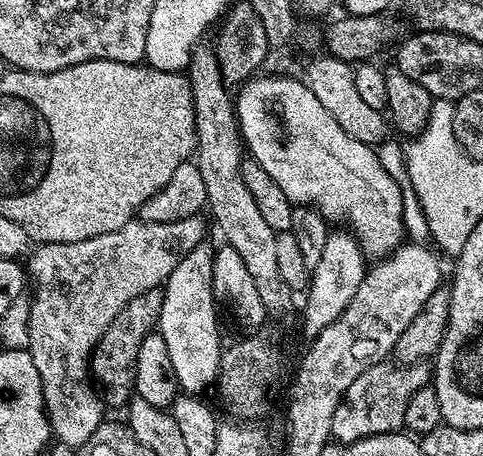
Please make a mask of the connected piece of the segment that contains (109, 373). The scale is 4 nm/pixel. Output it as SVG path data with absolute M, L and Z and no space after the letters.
M161 289L143 291L143 295L135 295L115 319L111 319L111 327L103 331L99 343L93 349L89 358L89 372L91 380L99 390L99 396L106 406L124 406L129 398L134 396L135 367L139 359L139 346L149 333L157 329L157 320L163 311L163 292Z

